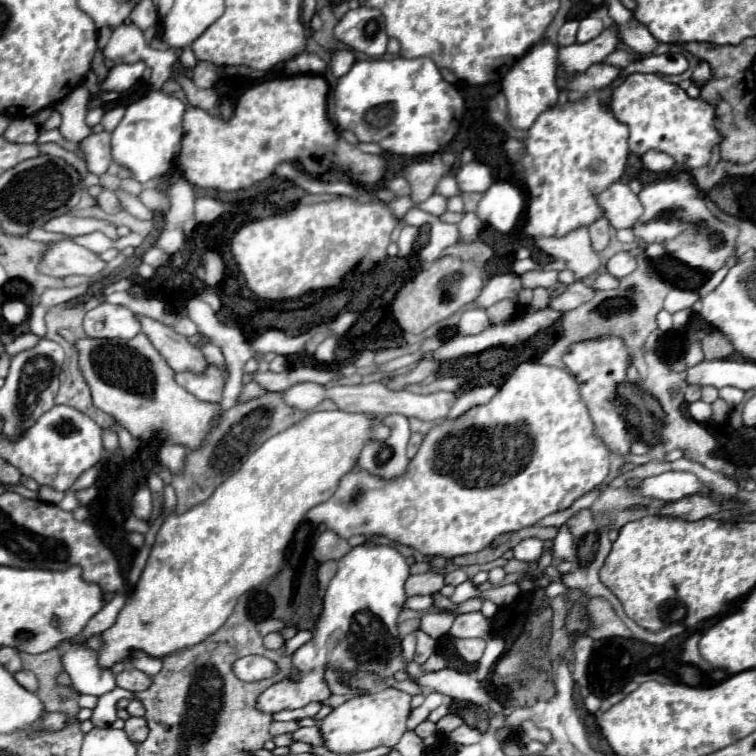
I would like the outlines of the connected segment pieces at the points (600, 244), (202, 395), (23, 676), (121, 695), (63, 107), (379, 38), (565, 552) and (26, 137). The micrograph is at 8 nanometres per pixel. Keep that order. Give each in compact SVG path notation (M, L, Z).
M598 219L594 225L590 225L590 239L592 239L592 247L596 251L606 249L606 245L610 243L610 223L606 219Z
M210 367L210 377L194 377L192 373L176 373L176 383L192 393L198 401L218 403L222 399L222 373L216 367Z
M18 671L18 673L14 673L14 679L16 679L24 689L28 689L28 691L36 691L36 689L38 689L38 681L36 681L34 673L30 673L30 671Z
M116 687L114 691L102 695L98 699L98 707L94 709L94 715L92 715L92 723L94 727L110 727L114 721L116 721L116 703L118 699L128 699L132 700L134 698L134 693L132 691L126 691L126 689L120 689Z
M76 87L68 97L64 97L56 105L56 109L62 115L60 133L64 139L80 143L82 139L86 139L92 133L92 129L86 125L88 99L90 99L90 91L84 87Z
M358 7L348 11L336 25L334 37L350 49L362 51L370 57L382 57L386 53L388 35L384 31L384 21L378 9Z
M560 529L558 531L558 559L560 561L574 561L576 559L574 539L568 533L568 529Z
M28 117L14 119L4 131L4 139L12 143L38 143L38 133L40 133L40 127L34 125Z

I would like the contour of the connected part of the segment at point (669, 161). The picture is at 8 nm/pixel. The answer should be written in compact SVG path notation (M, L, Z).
M646 153L642 155L642 163L648 171L654 171L654 173L672 173L674 169L674 159L672 157L666 157L664 153Z

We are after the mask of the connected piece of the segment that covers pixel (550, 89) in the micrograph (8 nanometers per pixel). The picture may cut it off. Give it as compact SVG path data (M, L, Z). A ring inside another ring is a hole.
M538 43L502 79L502 93L506 95L506 103L508 103L508 119L514 129L528 129L542 111L550 109L558 101L556 53L558 47L550 43Z

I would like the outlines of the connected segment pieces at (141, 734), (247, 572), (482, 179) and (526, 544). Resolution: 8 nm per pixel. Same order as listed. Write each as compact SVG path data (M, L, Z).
M130 717L130 719L126 721L126 725L124 725L124 731L126 731L126 735L130 737L130 741L140 743L140 741L146 739L146 733L148 733L146 721L144 721L142 717Z
M340 409L314 411L292 427L270 437L214 491L208 501L182 515L172 513L156 535L156 543L136 583L136 591L130 593L116 623L100 633L102 647L98 649L98 667L110 669L114 663L128 661L134 651L162 659L210 637L230 617L240 595L280 571L286 547L292 541L296 527L305 521L308 509L334 495L340 479L358 465L364 445L368 441L384 441L388 435L390 429L384 425L382 417L346 413Z
M472 161L472 163L460 165L452 175L458 181L460 191L484 193L490 187L490 181L492 181L490 167L480 163L480 161Z
M524 539L514 547L514 559L518 561L536 561L542 553L542 541L540 539Z

